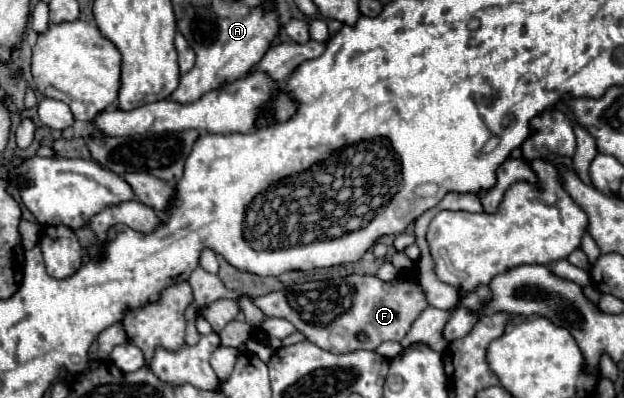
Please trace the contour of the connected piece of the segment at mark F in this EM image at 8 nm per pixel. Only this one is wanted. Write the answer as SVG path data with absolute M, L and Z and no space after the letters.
M350 274L346 278L296 284L252 302L266 314L292 322L312 344L332 354L376 350L386 340L404 338L418 314L428 306L416 280L382 282L378 276Z

